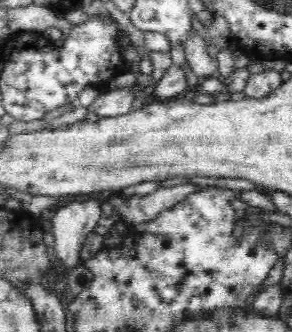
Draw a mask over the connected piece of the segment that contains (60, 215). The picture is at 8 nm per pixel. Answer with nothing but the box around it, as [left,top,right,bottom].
[52,199,101,272]

